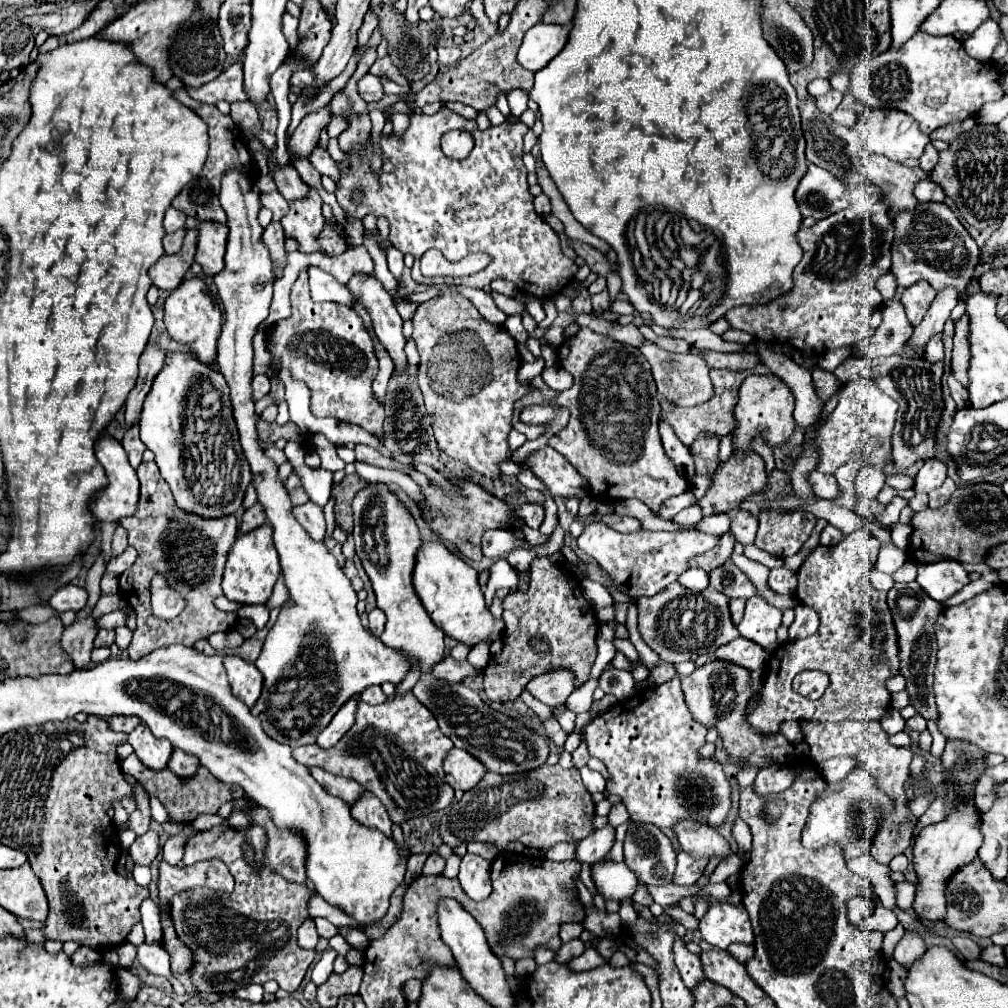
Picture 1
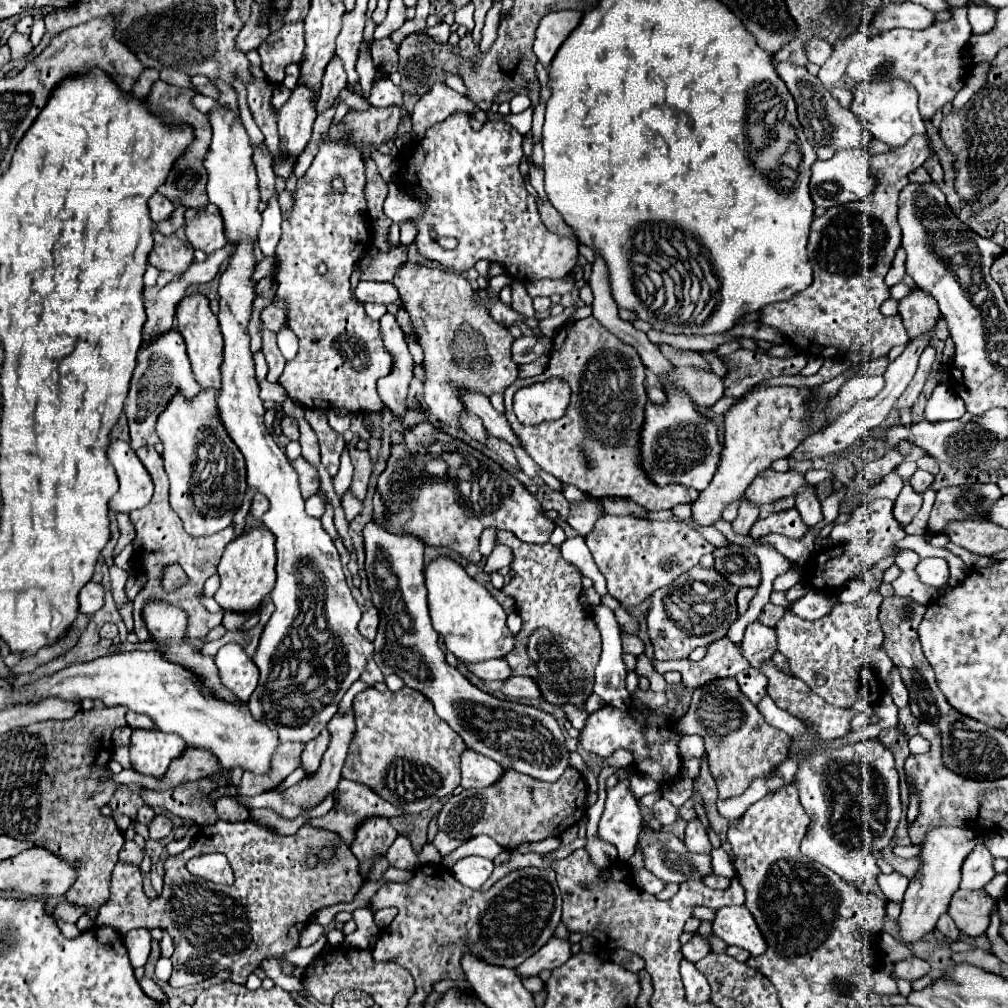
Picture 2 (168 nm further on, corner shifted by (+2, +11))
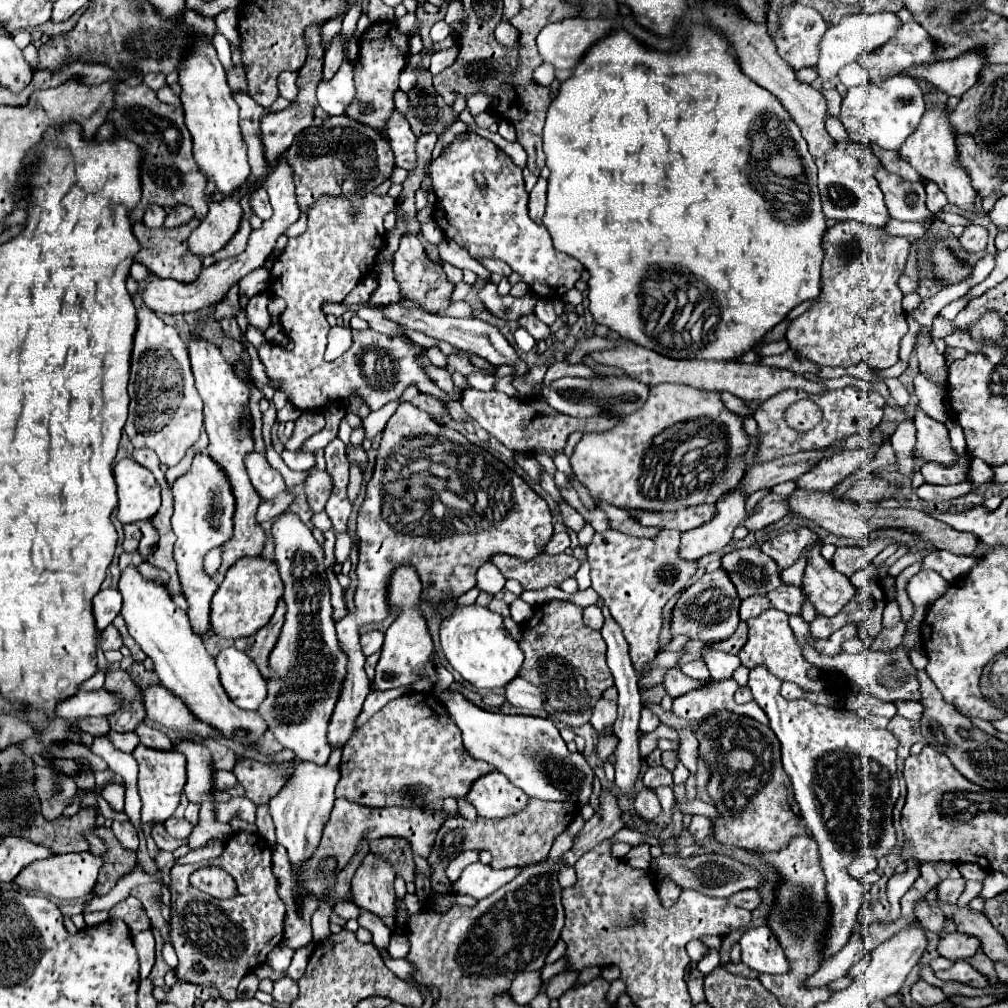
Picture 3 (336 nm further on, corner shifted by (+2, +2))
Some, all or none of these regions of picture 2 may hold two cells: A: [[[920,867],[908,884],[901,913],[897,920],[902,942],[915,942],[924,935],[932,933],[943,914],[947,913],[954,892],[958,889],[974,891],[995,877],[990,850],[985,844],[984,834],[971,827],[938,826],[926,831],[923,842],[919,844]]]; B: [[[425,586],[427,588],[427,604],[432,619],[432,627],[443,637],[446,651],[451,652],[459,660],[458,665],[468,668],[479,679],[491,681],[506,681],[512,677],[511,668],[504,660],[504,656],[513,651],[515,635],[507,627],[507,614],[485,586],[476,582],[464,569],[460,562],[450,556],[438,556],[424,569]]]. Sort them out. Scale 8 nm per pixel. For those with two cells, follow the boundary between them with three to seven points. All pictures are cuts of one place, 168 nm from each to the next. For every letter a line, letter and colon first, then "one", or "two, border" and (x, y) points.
A: two, border (983, 841), (980, 841), (962, 861), (960, 879), (958, 881), (959, 888)
B: two, border (502, 657), (482, 659), (479, 662), (459, 661)

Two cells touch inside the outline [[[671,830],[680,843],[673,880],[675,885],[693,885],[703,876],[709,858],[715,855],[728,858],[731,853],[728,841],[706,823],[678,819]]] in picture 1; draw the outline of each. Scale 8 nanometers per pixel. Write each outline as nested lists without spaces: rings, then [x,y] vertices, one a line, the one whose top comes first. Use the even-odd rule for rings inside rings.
[[[678,819],[671,830],[680,843],[680,849],[687,851],[689,855],[705,858],[716,855],[723,859],[728,858],[731,853],[728,841],[719,835],[713,826],[706,823]]]
[[[680,849],[677,854],[677,865],[674,873],[673,884],[684,886],[693,885],[702,877],[709,858],[689,855],[687,851]]]

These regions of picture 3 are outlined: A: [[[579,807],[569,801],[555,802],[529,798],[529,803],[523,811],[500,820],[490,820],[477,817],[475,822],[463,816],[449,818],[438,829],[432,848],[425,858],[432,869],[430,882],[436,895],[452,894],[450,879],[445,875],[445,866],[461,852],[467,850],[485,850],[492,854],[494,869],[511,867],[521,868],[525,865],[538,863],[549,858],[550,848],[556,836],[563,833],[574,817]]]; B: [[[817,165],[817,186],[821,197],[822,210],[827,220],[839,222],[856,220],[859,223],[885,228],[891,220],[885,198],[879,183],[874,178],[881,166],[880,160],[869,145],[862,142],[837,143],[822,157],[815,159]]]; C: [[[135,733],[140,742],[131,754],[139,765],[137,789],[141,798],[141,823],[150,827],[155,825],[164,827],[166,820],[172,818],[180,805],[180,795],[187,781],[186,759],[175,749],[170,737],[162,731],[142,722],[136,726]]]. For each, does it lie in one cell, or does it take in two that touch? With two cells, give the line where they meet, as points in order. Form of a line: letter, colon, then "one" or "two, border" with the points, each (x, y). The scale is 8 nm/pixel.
A: one
B: one
C: two, border (139, 743), (142, 742), (157, 750), (174, 749)

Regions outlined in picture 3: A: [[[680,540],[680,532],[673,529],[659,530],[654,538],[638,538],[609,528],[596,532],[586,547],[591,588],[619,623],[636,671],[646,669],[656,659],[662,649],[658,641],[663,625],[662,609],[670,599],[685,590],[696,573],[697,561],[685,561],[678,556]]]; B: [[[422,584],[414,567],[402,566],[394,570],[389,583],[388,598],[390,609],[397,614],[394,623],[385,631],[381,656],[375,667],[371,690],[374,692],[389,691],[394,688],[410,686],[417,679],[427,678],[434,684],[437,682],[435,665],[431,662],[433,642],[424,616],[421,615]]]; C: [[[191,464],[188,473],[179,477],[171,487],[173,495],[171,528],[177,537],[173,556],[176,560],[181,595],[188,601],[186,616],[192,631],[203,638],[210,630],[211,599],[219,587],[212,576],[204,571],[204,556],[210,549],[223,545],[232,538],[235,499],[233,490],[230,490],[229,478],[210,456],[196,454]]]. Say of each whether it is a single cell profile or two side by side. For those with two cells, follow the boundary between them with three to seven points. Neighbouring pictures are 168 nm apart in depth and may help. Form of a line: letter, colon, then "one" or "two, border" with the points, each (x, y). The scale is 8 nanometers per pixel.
A: one
B: one
C: one

